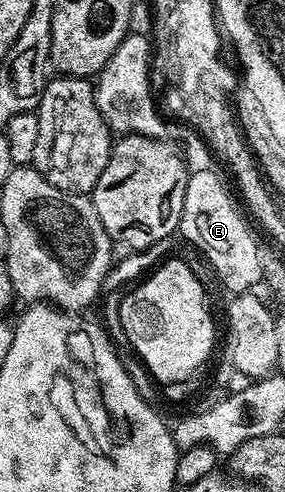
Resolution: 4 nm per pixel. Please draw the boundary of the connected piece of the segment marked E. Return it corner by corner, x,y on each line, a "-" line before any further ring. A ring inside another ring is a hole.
198,169
195,173
193,170
186,179
180,237
191,241
206,256
207,263
214,268
223,287
231,289
229,292
237,295
250,291
261,281
264,261
258,258
258,245
254,242
255,230
251,222
241,212
238,214
234,210
236,197
231,190
230,193
226,190
225,183
212,170

